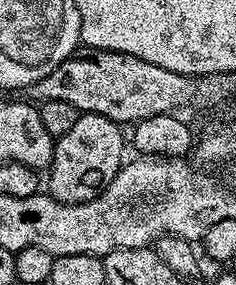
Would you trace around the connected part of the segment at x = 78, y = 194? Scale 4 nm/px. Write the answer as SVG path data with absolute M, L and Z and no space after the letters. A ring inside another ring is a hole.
M78 114L75 125L67 133L56 136L53 145L53 162L47 168L48 194L60 203L82 203L101 194L121 172L127 147L127 135L122 124L102 115Z

